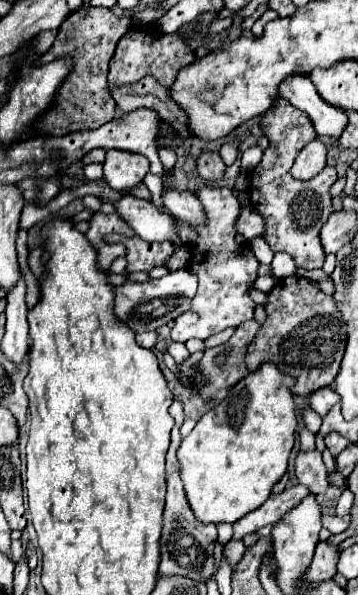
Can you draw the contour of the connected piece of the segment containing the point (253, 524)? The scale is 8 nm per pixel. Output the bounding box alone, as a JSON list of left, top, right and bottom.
[232,485,310,539]

